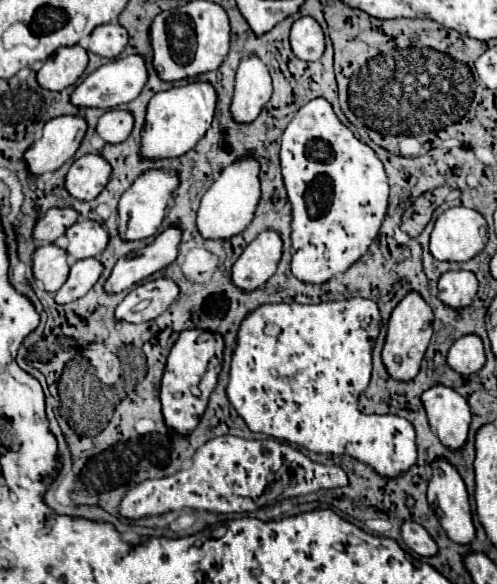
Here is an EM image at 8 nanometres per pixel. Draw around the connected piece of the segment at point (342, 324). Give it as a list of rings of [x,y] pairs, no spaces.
[[[345,300],[345,302],[327,302],[327,304],[263,304],[257,310],[253,310],[251,314],[247,314],[247,318],[239,326],[237,346],[235,346],[233,358],[231,358],[227,398],[233,404],[233,408],[237,410],[237,414],[245,420],[245,424],[249,426],[251,432],[261,432],[261,434],[273,436],[277,440],[285,440],[289,444],[297,444],[301,448],[307,448],[307,450],[313,450],[313,452],[319,452],[319,454],[347,454],[347,456],[353,456],[353,458],[361,460],[363,464],[369,464],[371,468],[375,468],[377,474],[383,474],[387,478],[395,478],[401,472],[409,470],[417,460],[415,432],[413,432],[411,422],[407,422],[405,418],[395,414],[361,414],[359,408],[357,408],[359,394],[364,392],[369,385],[369,378],[371,378],[371,350],[373,350],[380,333],[381,325],[382,319],[379,308],[371,300]]]

